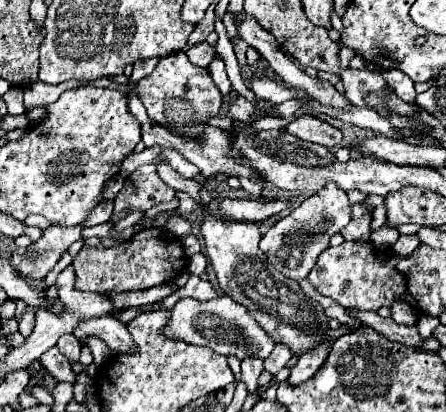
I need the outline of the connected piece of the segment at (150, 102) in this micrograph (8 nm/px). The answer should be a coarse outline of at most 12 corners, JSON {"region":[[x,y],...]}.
{"region":[[163,57],[137,93],[153,121],[201,137],[221,107],[209,71]]}

